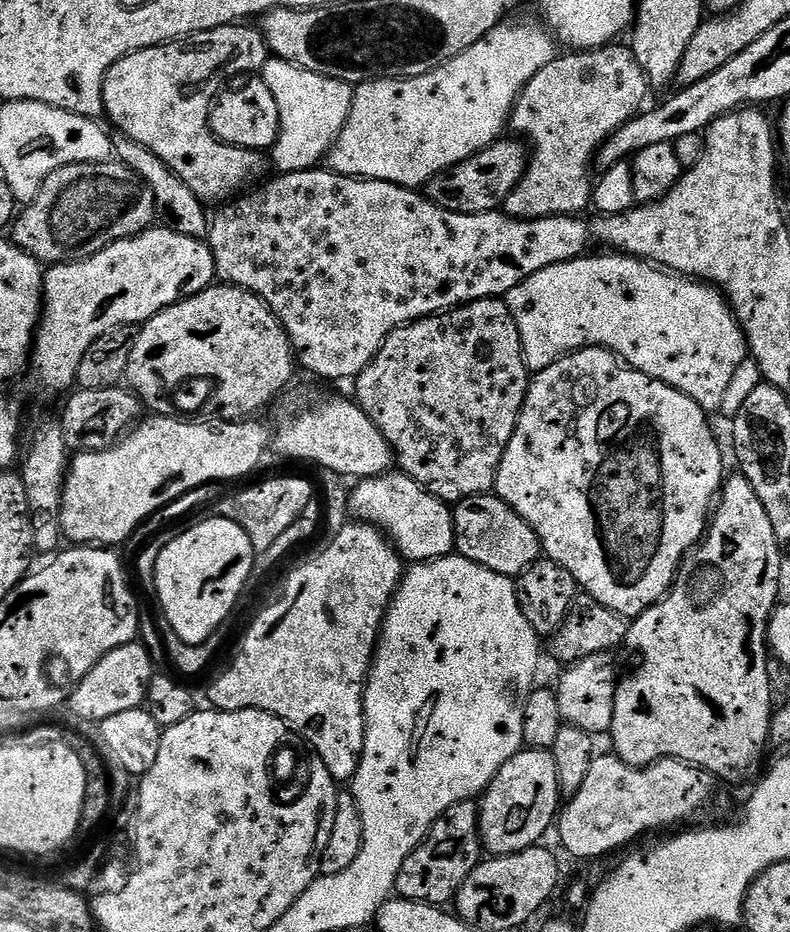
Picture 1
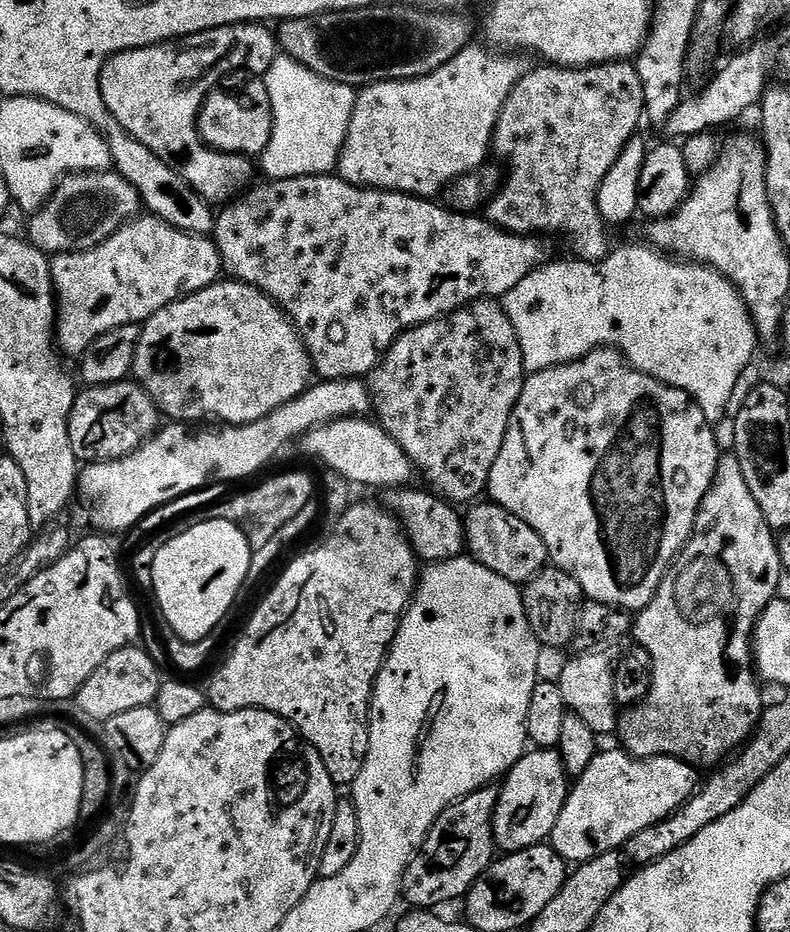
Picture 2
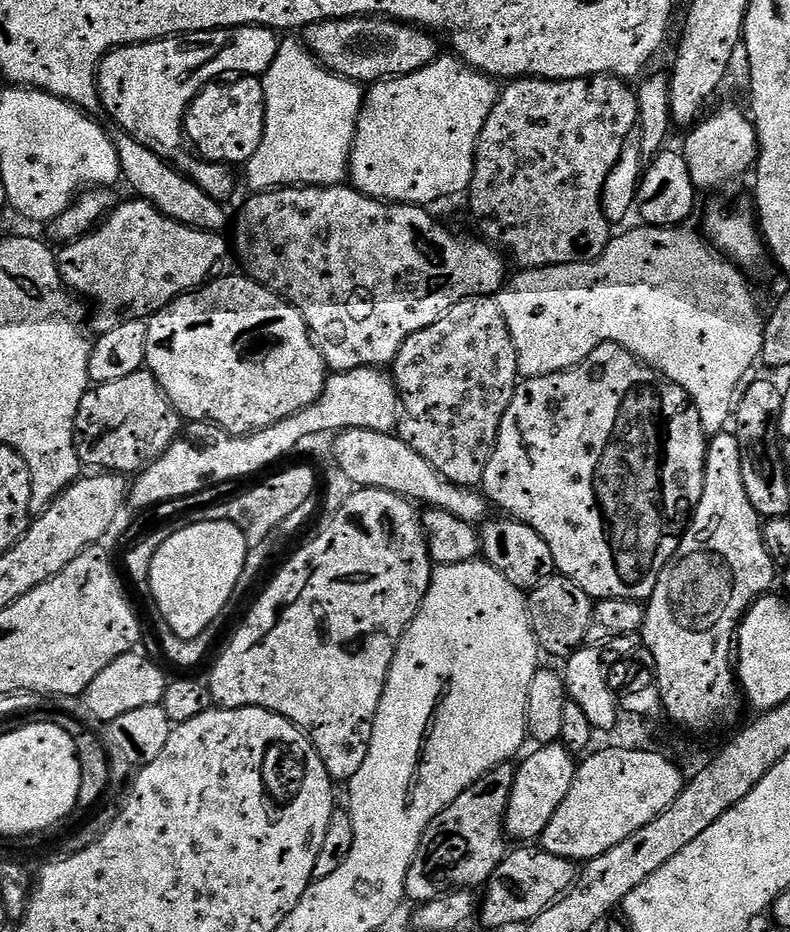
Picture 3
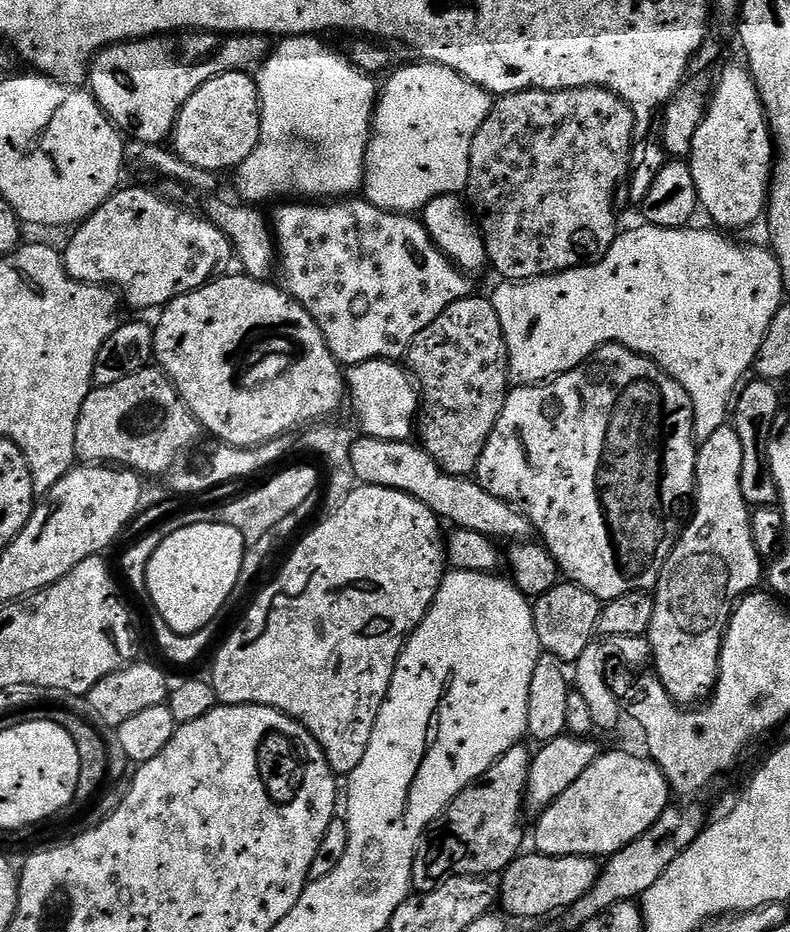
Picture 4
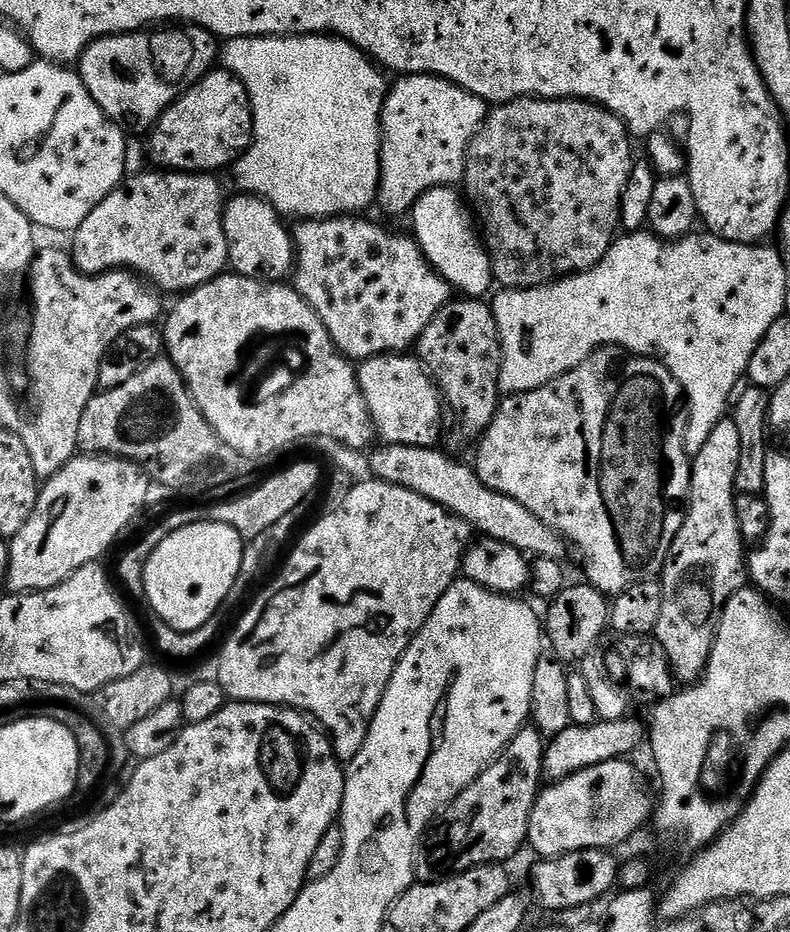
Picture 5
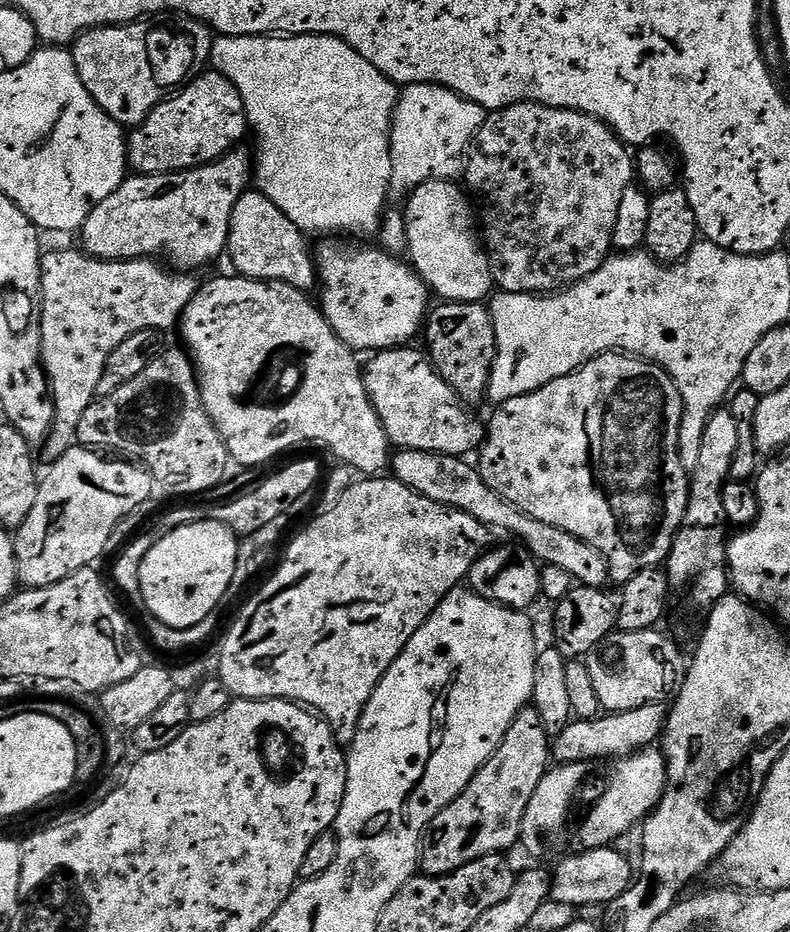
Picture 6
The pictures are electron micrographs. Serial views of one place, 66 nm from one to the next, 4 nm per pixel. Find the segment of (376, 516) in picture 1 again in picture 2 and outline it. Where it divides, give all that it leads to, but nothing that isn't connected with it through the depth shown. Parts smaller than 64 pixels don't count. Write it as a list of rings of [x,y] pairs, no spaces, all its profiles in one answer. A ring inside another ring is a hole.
[[[416,486],[389,491],[387,496],[387,507],[403,524],[404,531],[408,533],[408,541],[421,561],[457,560],[459,556],[465,555],[464,522],[461,513],[449,501],[428,490],[419,492]]]

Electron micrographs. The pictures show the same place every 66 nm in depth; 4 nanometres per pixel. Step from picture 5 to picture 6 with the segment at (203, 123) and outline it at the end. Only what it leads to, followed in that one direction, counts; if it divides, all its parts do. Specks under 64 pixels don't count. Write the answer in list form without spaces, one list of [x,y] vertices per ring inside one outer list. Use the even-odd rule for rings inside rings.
[[[205,70],[195,80],[185,83],[183,86],[185,88],[173,100],[168,100],[168,98],[161,99],[160,105],[144,119],[143,124],[131,129],[130,135],[127,137],[128,166],[133,173],[143,174],[145,176],[160,176],[163,172],[187,172],[189,168],[200,168],[204,164],[221,160],[227,152],[231,152],[233,148],[237,147],[243,141],[240,139],[244,135],[249,135],[250,125],[248,123],[248,115],[246,114],[246,106],[242,102],[242,94],[238,94],[234,82],[230,82],[221,72]]]

